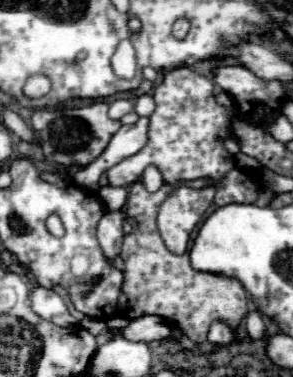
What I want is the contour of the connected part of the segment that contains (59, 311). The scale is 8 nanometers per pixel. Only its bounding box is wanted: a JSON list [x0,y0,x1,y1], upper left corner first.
[31,287,75,327]

